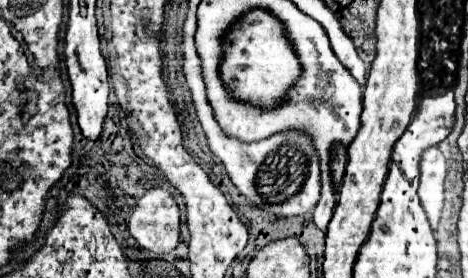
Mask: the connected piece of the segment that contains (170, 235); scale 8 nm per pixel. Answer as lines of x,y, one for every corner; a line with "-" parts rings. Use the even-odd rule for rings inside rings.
150,189
137,202
127,226
141,248
167,254
179,242
179,206
169,191

